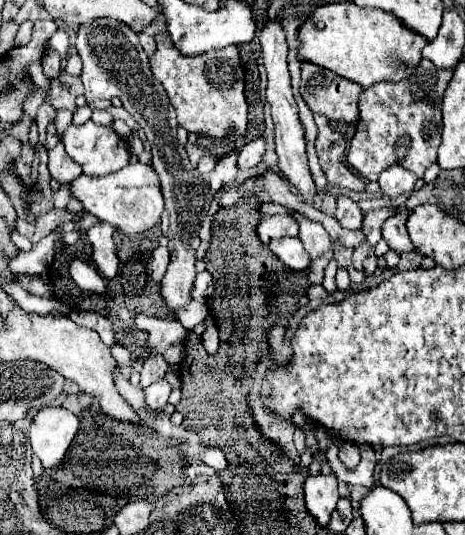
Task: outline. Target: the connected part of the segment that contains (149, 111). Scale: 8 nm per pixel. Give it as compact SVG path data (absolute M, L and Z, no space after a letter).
M98 19L90 21L86 25L80 25L76 35L76 51L82 59L82 83L86 89L88 103L94 103L98 99L114 99L120 97L124 109L134 117L134 121L144 129L148 143L152 147L152 167L158 173L160 189L164 197L164 213L160 219L162 235L168 237L168 249L170 249L170 265L162 279L162 297L164 303L170 307L170 311L178 311L186 303L192 301L190 291L196 277L196 249L200 245L198 231L202 227L202 219L208 211L208 205L216 191L224 185L236 179L236 159L238 155L226 155L220 159L210 175L194 173L192 163L188 161L184 145L176 139L176 111L168 101L166 91L162 89L160 81L152 75L148 65L148 55L144 53L138 35L118 21L110 19Z

